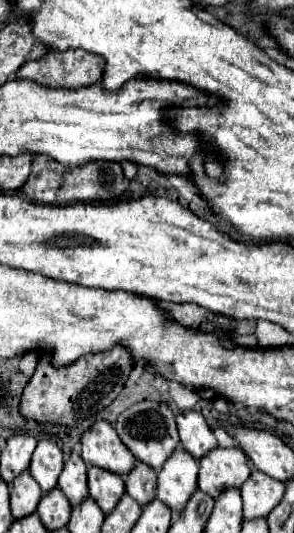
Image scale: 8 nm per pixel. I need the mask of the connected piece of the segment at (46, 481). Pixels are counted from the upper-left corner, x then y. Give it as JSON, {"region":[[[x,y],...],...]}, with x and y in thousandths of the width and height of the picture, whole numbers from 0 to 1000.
{"region":[[[133,827],[105,861],[99,887],[133,906],[146,925],[167,925],[194,914],[201,887],[214,884],[214,850],[173,827]]]}

